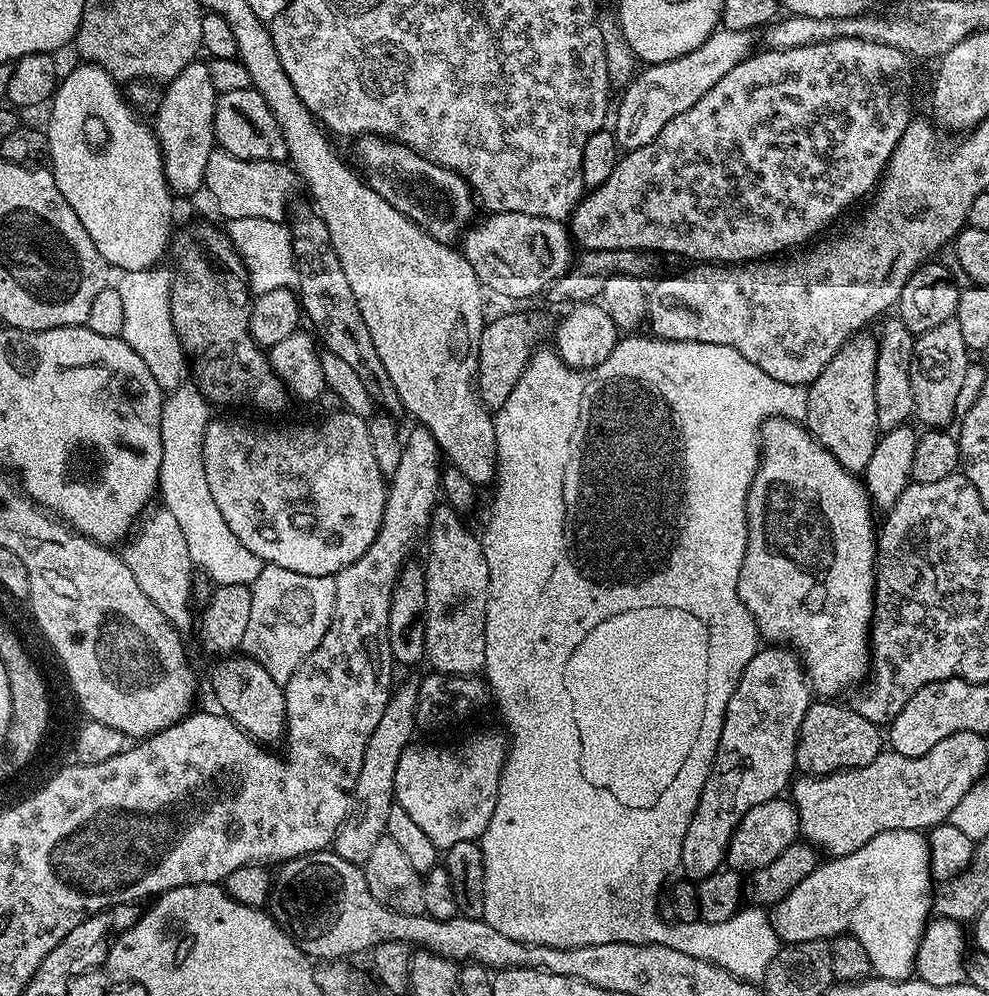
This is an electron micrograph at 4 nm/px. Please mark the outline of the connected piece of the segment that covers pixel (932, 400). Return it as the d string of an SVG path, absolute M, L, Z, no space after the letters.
M954 318L942 322L942 326L934 326L934 330L926 330L915 337L910 362L910 390L914 398L914 416L917 421L920 419L929 429L944 430L949 427L948 423L952 419L957 419L956 403L969 363L970 353L966 342L962 342L962 330Z

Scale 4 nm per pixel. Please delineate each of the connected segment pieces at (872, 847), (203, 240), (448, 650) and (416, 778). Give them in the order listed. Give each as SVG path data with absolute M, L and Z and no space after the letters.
M886 830L866 846L858 846L845 856L834 856L817 863L816 869L780 904L775 905L771 913L772 925L777 936L785 945L801 944L811 940L827 940L850 935L856 936L866 946L866 954L870 954L872 968L881 980L910 980L914 976L914 961L916 952L920 948L920 939L930 920L933 911L932 898L934 895L934 881L930 870L932 849L928 843L927 835L923 831L914 830Z
M188 224L172 237L170 256L176 259L176 268L180 271L172 281L172 321L178 334L190 368L196 371L194 377L201 394L208 399L209 405L244 404L248 396L256 408L264 412L280 412L284 408L286 389L282 381L272 371L265 349L261 348L250 335L250 289L248 270L240 253L232 244L227 231L215 228L212 224Z
M451 506L437 507L428 526L428 560L426 578L427 663L445 676L476 676L484 672L486 658L486 606L490 570L483 543L463 524L461 513Z
M480 732L457 748L416 748L410 746L398 758L398 770L394 774L395 803L410 814L421 830L430 837L438 850L447 850L454 842L479 841L481 834L490 826L494 806L498 798L498 782L508 759L509 741L496 732Z

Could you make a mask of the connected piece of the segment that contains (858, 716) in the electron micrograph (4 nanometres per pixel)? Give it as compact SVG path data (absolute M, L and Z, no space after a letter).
M813 702L808 705L806 718L801 720L800 740L794 746L794 755L799 771L804 774L829 776L845 768L861 768L874 762L886 744L877 724L867 720L855 707L843 708L840 702Z

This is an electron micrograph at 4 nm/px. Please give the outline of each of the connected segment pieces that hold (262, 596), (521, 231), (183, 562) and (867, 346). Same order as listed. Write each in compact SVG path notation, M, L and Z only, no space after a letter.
M265 564L252 585L250 622L242 645L243 655L260 661L264 669L281 686L288 683L292 672L298 670L322 642L334 618L336 597L335 576L297 576L282 574L281 568Z
M494 212L486 218L481 224L473 223L463 233L462 255L474 266L474 274L489 293L497 292L512 300L547 293L556 279L572 267L574 241L565 221L517 212Z
M163 506L157 508L157 512L148 521L145 519L139 525L140 533L138 528L135 535L127 541L129 544L123 545L125 548L122 548L122 555L126 566L130 566L130 574L134 574L134 579L138 581L142 594L146 594L146 598L150 598L150 602L154 602L154 606L158 606L158 610L166 614L172 625L178 630L185 630L184 628L190 627L191 624L193 627L194 624L194 565L190 558L190 550L186 546L186 538L182 535L182 529L178 527L174 514L170 514Z
M857 334L848 339L838 350L838 354L830 358L822 374L818 374L818 378L807 385L808 405L806 414L802 417L812 437L853 474L863 473L864 467L872 462L872 455L882 435L876 401L878 340L875 335L864 335Z

